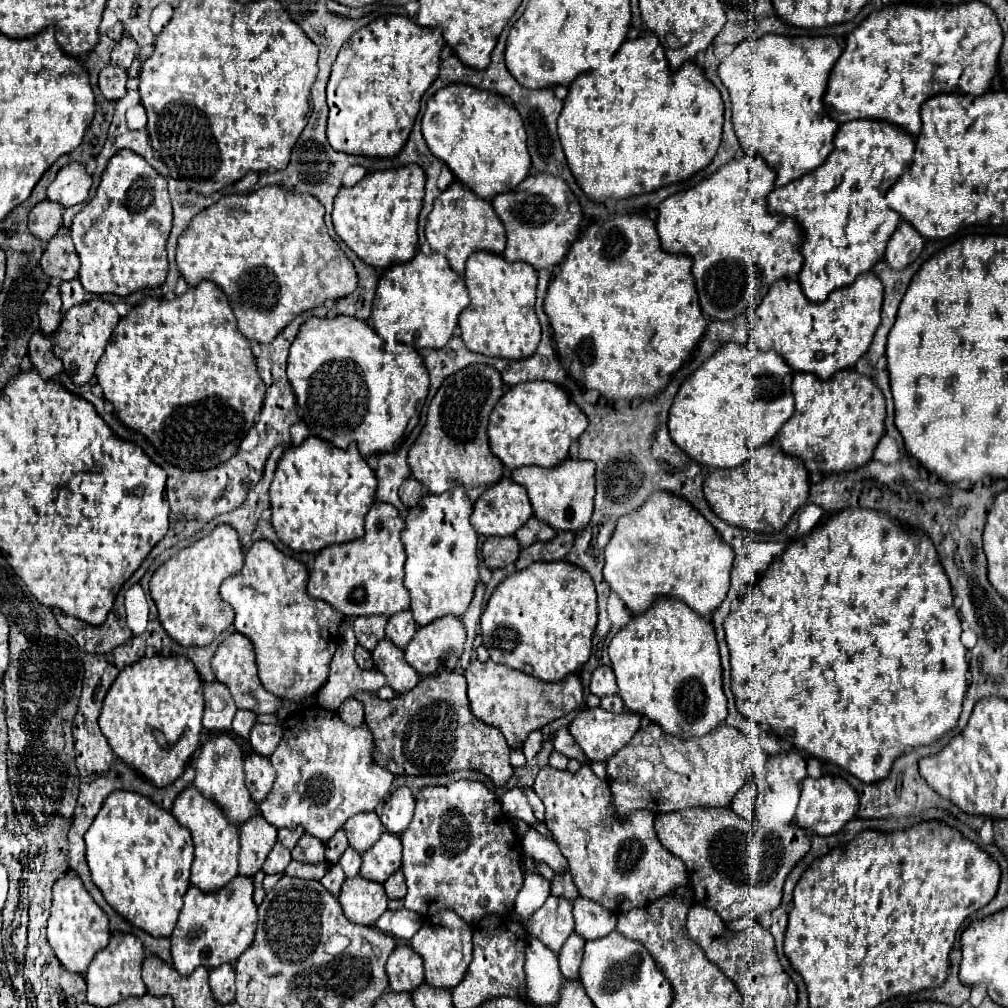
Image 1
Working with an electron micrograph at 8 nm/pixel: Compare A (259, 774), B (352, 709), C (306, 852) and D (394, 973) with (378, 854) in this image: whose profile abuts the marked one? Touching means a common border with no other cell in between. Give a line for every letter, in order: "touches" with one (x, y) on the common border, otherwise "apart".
A: apart
B: apart
C: apart
D: apart

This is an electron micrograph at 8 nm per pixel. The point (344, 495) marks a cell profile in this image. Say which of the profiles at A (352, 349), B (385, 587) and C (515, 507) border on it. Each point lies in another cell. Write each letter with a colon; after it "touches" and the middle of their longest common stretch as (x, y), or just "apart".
A: touches (340, 447)
B: touches (352, 539)
C: apart

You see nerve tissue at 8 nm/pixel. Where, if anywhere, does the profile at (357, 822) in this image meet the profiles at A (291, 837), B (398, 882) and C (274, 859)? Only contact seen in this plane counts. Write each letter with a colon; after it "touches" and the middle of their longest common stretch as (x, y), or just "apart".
A: apart
B: apart
C: apart

